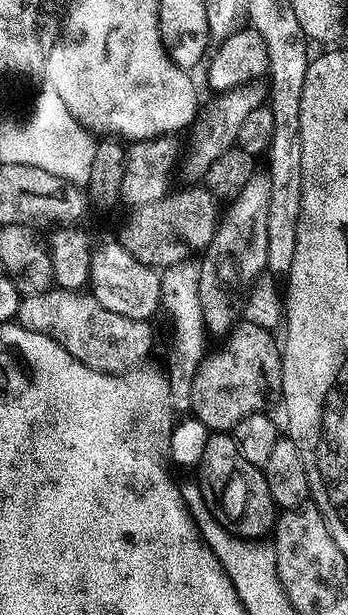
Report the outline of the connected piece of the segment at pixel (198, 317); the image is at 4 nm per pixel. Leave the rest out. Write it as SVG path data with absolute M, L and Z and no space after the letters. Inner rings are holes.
M187 258L181 263L170 265L169 268L162 270L159 280L159 301L160 310L164 314L167 313L173 329L171 351L167 366L165 366L167 382L169 383L170 407L172 412L179 413L179 411L184 411L184 413L187 413L190 412L192 405L193 379L195 378L197 367L200 366L203 358L206 357L207 347L205 347L205 343L209 340L204 321L204 307L201 305L200 267L196 260Z

